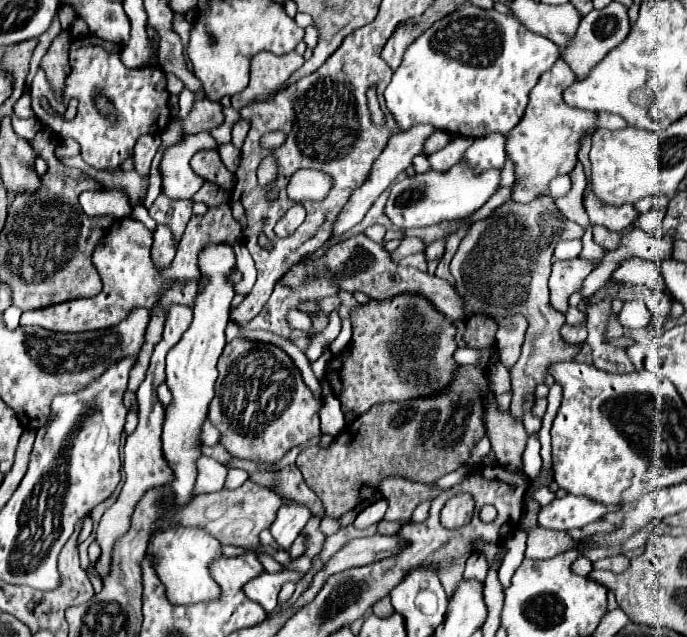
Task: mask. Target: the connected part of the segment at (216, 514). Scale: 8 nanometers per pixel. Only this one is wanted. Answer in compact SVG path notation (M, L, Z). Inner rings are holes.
M247 480L243 486L239 486L235 490L219 490L215 494L205 494L205 498L195 498L189 506L169 512L165 516L165 522L177 522L183 526L201 526L211 536L215 536L221 544L241 546L245 550L255 552L267 572L279 572L279 570L283 570L281 564L277 564L269 554L259 550L259 546L261 546L259 532L273 524L277 508L279 508L279 494L273 488Z

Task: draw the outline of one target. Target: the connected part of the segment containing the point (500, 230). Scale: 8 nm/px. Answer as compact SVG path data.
M539 196L529 204L507 202L491 212L491 216L477 220L467 236L463 238L457 254L451 260L451 274L455 288L459 284L459 296L489 316L513 316L521 314L527 318L527 336L519 362L511 368L513 402L511 416L523 420L523 406L527 396L535 394L535 388L545 382L547 364L573 360L581 346L569 346L561 336L559 328L565 324L565 316L549 304L547 280L551 274L553 250L563 240L581 238L585 230L567 220L567 216L555 206L551 196Z

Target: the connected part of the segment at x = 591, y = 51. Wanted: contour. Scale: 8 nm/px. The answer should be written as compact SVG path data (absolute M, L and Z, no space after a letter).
M611 2L607 8L603 10L591 10L587 16L581 18L579 30L575 34L575 38L571 40L571 44L561 50L561 56L569 62L569 66L573 68L573 72L577 74L579 80L583 80L589 70L605 58L605 54L615 48L617 44L621 44L625 40L625 36L629 34L629 16L627 16L627 8L621 2Z

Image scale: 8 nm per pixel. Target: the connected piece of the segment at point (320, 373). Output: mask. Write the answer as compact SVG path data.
M327 346L327 348L325 348L325 352L323 352L323 355L315 362L311 363L312 370L315 372L315 376L317 376L319 380L325 376L327 362L329 362L331 358L333 358L333 354L331 354L331 350L329 350L329 346Z

